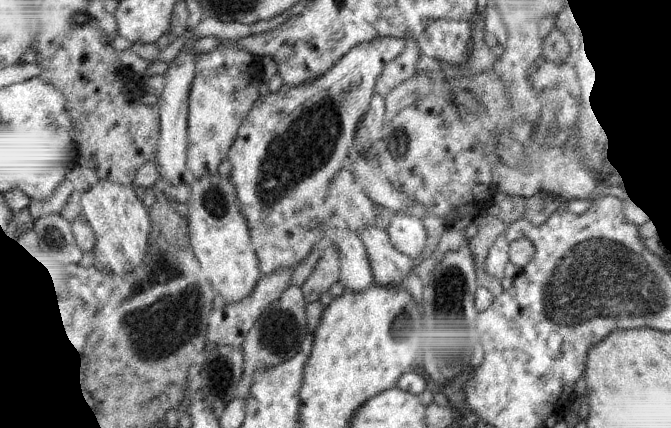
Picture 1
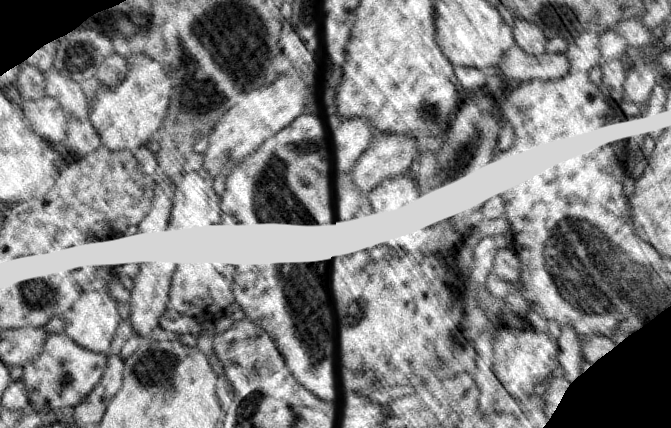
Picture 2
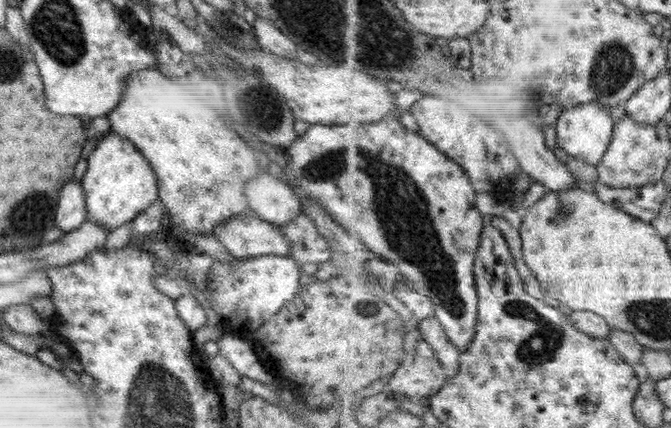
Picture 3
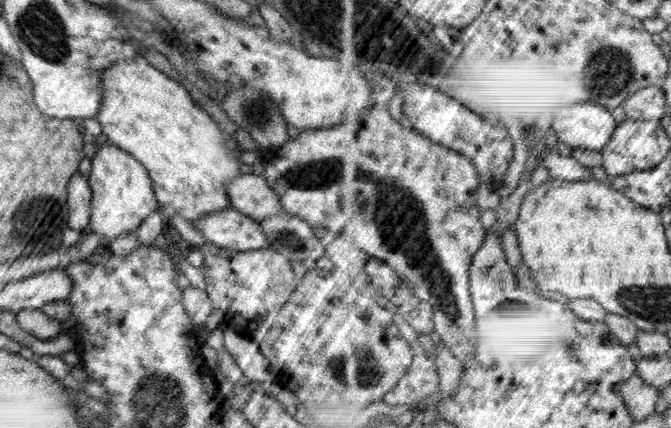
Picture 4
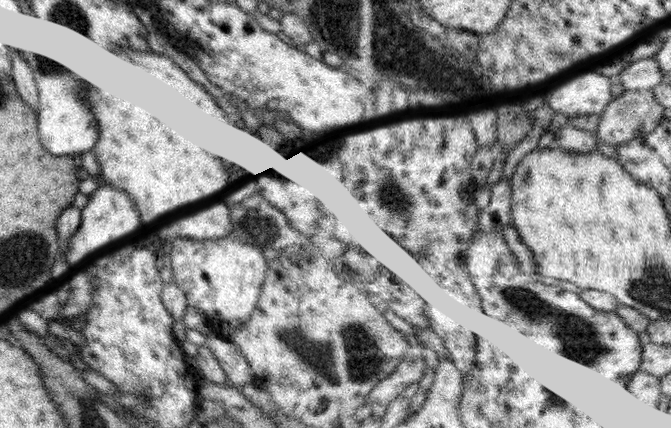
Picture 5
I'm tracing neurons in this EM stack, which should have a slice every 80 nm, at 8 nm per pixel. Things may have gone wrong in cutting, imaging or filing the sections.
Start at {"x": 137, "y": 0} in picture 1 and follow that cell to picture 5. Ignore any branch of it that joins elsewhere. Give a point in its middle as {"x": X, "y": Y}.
{"x": 580, "y": 94}

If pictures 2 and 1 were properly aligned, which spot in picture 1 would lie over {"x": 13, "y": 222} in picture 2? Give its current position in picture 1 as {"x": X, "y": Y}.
{"x": 43, "y": 67}

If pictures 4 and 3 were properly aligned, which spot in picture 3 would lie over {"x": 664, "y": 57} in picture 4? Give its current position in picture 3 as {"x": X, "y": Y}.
{"x": 663, "y": 50}

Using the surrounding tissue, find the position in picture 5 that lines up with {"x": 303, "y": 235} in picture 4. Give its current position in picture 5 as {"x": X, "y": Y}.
{"x": 283, "y": 226}

